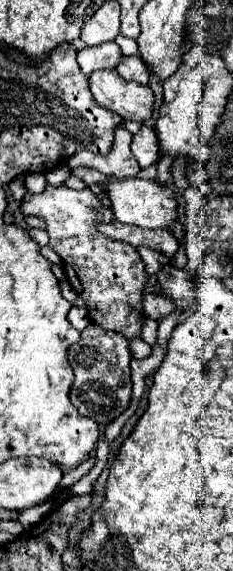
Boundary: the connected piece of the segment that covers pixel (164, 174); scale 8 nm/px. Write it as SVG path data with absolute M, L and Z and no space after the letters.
M162 156L158 160L158 182L170 182L172 176L170 176L170 166L174 162L174 156Z

